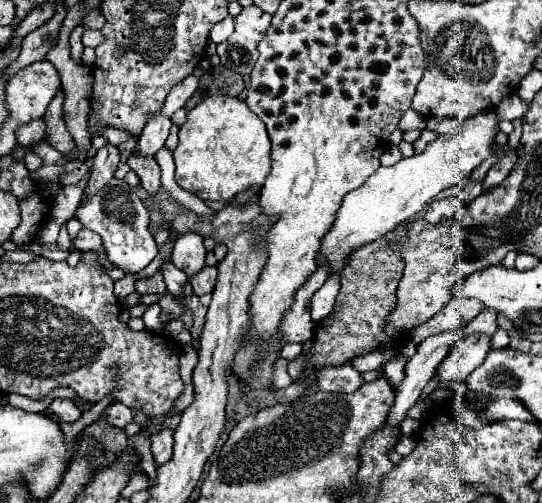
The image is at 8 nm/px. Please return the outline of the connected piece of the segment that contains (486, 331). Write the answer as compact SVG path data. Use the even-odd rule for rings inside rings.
M486 308L482 314L478 314L472 322L468 322L462 328L462 336L472 336L472 334L492 336L496 330L498 330L498 326L496 326L496 312Z

